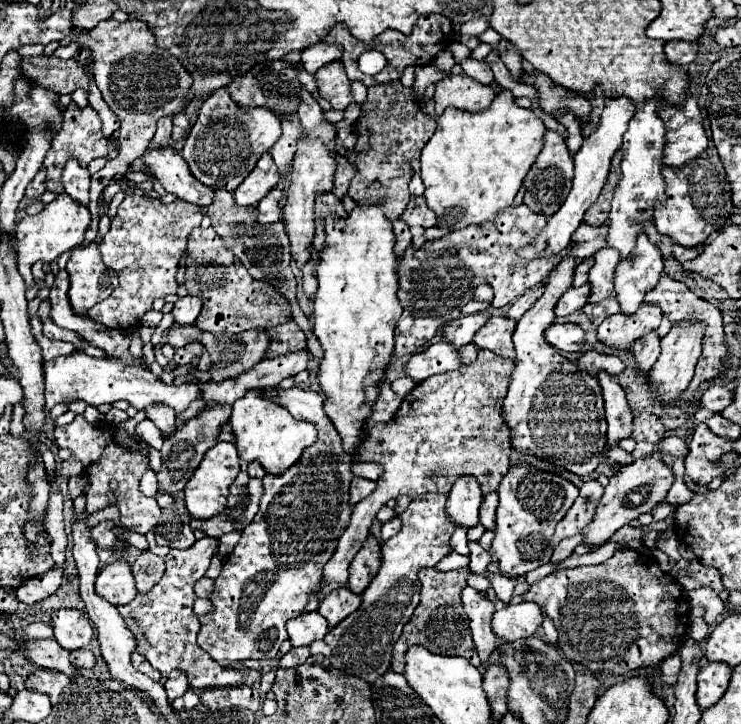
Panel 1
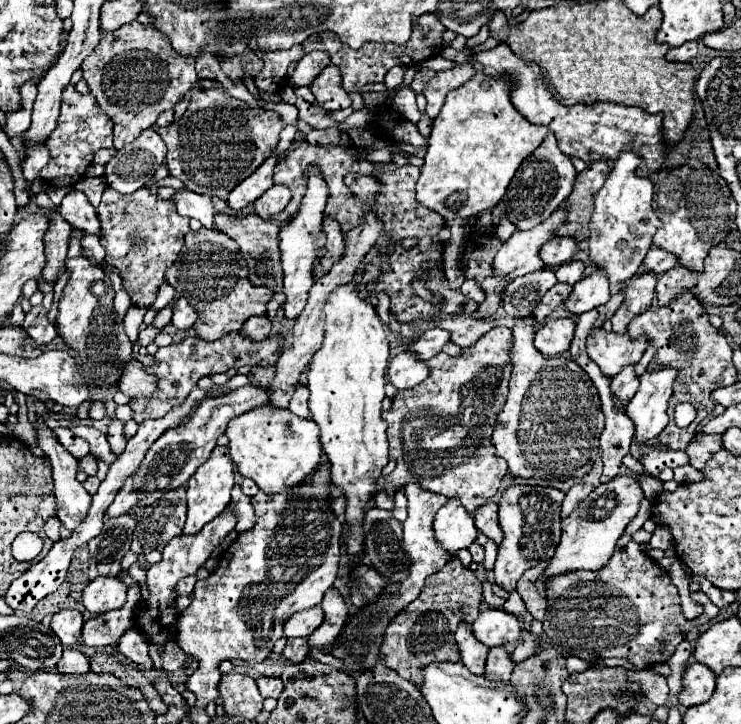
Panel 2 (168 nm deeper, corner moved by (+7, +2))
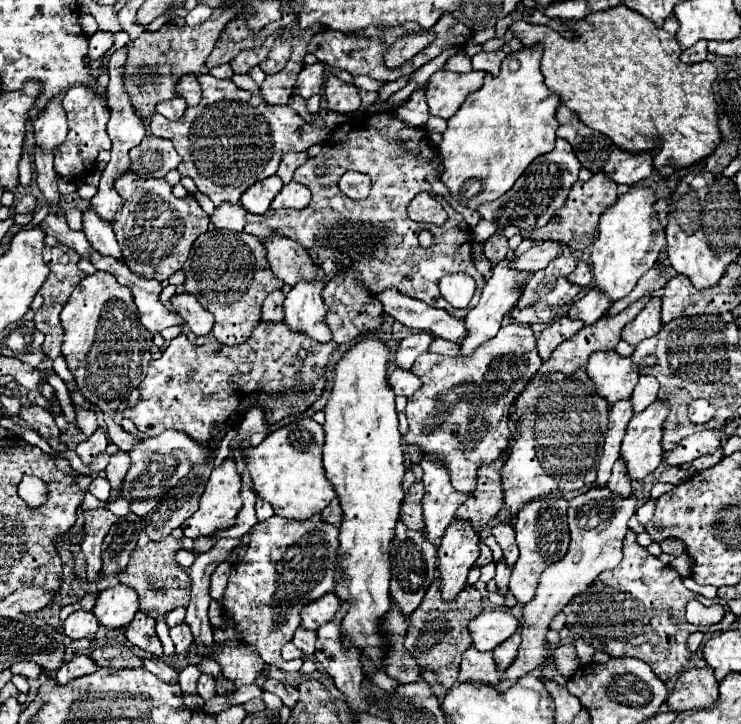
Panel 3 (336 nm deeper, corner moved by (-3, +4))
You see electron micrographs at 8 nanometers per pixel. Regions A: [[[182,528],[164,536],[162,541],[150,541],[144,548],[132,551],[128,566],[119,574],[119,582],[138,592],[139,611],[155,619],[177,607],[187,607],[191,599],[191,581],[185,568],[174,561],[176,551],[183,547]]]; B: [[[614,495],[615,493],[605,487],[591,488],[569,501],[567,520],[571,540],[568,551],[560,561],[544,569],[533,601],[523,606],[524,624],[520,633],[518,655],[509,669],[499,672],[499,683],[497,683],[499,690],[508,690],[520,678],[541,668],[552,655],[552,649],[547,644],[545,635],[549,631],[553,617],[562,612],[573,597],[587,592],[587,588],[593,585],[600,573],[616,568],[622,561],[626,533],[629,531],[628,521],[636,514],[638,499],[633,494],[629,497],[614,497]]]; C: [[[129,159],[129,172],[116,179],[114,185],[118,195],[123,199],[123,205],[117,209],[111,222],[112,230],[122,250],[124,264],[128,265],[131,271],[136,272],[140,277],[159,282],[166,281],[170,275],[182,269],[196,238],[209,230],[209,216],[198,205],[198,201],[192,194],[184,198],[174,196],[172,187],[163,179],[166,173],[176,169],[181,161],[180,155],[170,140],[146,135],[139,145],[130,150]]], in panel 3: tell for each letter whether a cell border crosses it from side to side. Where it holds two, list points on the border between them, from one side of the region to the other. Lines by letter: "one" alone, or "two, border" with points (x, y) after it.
A: one
B: one
C: two, border (129, 172), (131, 171), (140, 177), (162, 178)

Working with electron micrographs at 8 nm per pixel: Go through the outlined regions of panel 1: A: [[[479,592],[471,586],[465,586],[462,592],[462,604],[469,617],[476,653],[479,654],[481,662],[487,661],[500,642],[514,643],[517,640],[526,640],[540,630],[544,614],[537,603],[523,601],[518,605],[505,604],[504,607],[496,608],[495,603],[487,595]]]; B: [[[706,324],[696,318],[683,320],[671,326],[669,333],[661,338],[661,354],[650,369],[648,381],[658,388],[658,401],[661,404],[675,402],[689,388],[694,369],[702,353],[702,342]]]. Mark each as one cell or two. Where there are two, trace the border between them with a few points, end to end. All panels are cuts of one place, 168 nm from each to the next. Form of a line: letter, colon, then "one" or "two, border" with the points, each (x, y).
A: two, border (496, 608), (492, 614), (490, 625), (491, 630), (500, 641)
B: one

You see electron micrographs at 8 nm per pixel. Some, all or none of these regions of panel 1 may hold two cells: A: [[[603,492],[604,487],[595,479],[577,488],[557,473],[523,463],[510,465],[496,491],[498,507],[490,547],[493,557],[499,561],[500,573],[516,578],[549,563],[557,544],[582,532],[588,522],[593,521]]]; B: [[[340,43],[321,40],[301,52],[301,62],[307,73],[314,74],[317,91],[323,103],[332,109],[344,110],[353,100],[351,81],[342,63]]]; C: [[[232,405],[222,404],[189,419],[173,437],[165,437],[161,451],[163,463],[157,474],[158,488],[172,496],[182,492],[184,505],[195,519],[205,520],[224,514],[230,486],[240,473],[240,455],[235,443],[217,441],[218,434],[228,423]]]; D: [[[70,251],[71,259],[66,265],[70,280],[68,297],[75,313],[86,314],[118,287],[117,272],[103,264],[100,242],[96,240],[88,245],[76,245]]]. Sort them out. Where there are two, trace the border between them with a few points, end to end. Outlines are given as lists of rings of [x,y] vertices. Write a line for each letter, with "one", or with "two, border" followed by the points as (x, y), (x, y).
A: two, border (580, 488), (570, 507), (554, 526), (549, 539), (549, 544), (553, 548)
B: two, border (340, 60), (330, 60), (323, 64), (314, 74)
C: two, border (218, 441), (204, 452), (182, 491)
D: one

